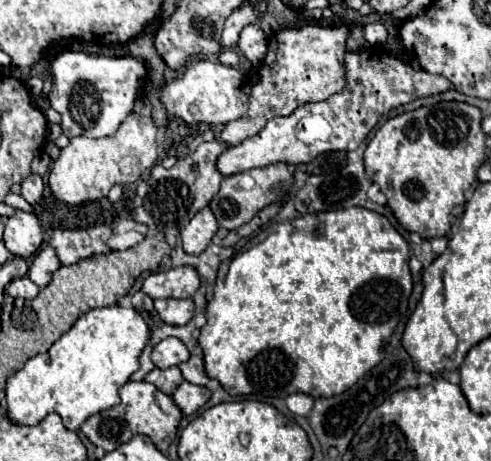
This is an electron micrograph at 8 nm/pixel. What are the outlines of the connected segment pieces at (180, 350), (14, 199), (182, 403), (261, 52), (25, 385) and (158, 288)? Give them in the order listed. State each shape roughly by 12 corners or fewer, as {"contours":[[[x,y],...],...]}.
{"contours":[[[164,338],[154,346],[152,362],[170,368],[190,358],[178,338]],[[10,192],[6,204],[28,213],[34,212],[20,194]],[[182,382],[172,394],[184,414],[194,414],[210,390]],[[258,24],[240,32],[238,50],[260,64],[268,52],[268,36]],[[132,306],[82,314],[6,382],[8,420],[68,430],[120,404],[150,336]],[[192,266],[144,278],[142,292],[190,298],[200,288]]]}

